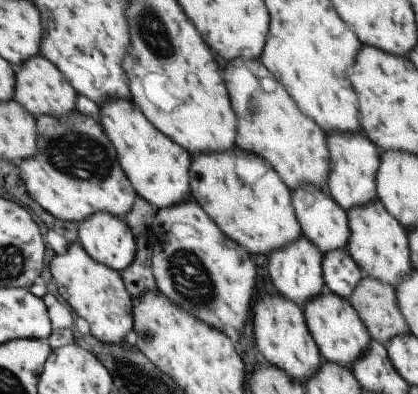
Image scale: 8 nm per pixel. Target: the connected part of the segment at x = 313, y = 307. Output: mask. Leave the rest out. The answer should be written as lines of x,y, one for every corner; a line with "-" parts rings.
325,290
315,296
314,300
307,301
303,311
307,329
315,340
323,360
337,363
351,370
358,357
364,356
369,349
372,337
347,298

